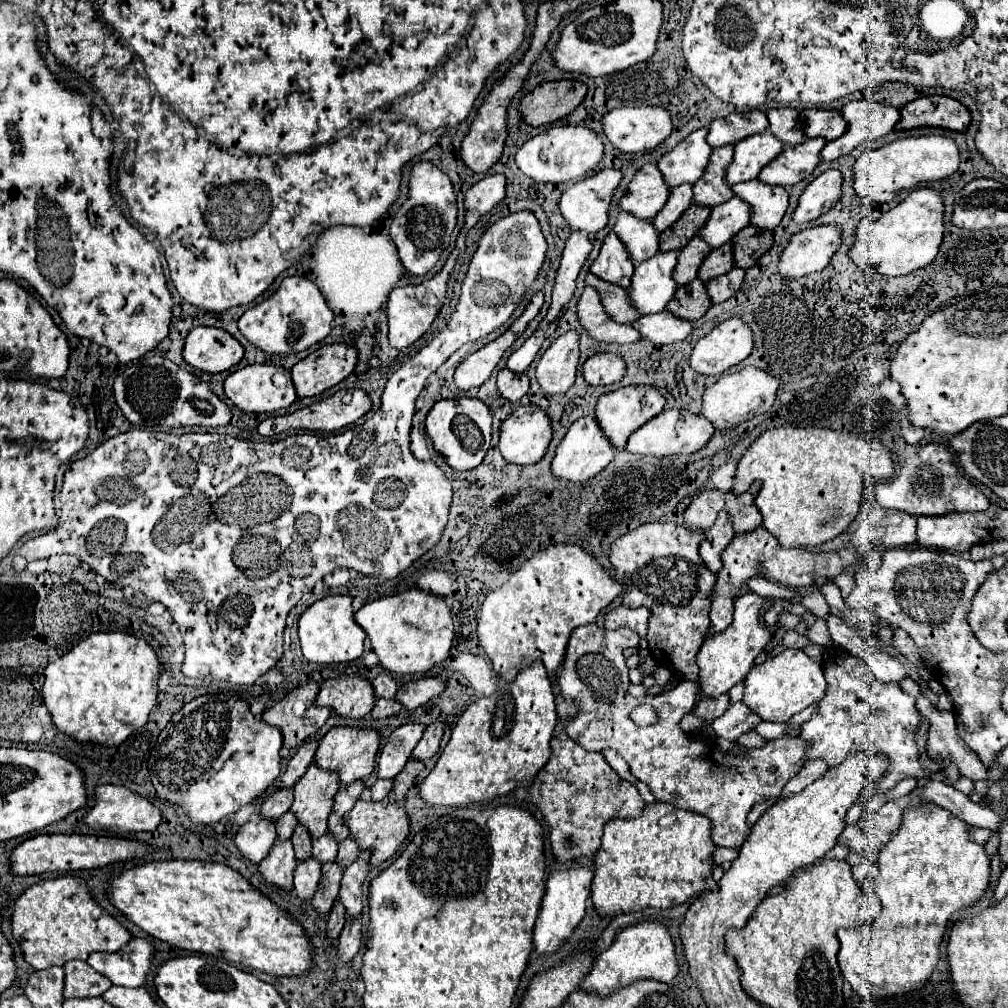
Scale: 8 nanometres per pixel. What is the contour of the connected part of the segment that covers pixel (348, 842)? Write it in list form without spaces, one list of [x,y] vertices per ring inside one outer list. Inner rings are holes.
[[[350,835],[350,837],[346,837],[346,839],[340,843],[336,861],[338,861],[342,867],[348,867],[348,865],[352,865],[352,863],[356,861],[358,853],[360,853],[360,849],[358,849],[356,841],[352,841],[352,835]]]

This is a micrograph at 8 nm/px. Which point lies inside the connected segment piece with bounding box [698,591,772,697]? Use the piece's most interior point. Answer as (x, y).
(725, 658)

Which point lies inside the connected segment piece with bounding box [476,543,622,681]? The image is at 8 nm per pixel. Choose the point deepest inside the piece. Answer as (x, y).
(531, 617)

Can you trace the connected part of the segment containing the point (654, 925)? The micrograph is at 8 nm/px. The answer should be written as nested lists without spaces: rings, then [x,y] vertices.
[[[644,921],[638,925],[626,927],[616,941],[596,957],[596,963],[588,977],[580,983],[580,989],[592,991],[598,995],[610,995],[624,985],[630,985],[638,979],[656,979],[664,983],[672,983],[678,975],[678,959],[676,945],[672,943],[670,931],[666,925],[658,921]]]

